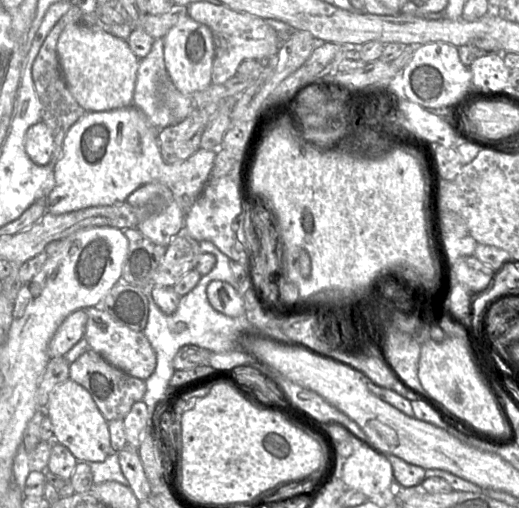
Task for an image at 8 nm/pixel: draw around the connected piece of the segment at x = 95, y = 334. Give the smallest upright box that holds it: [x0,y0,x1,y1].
[85,307,156,380]

